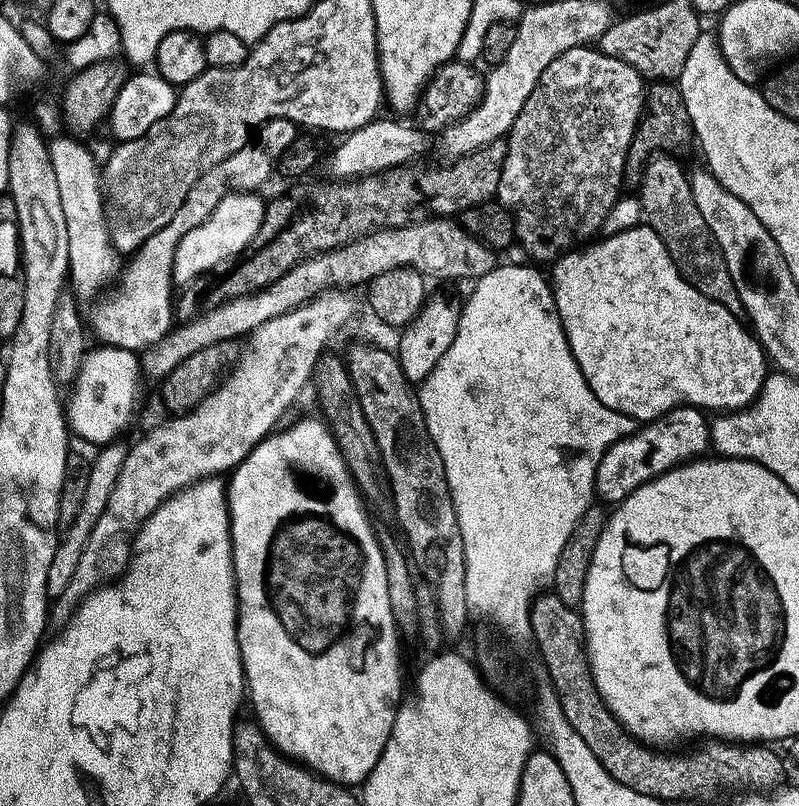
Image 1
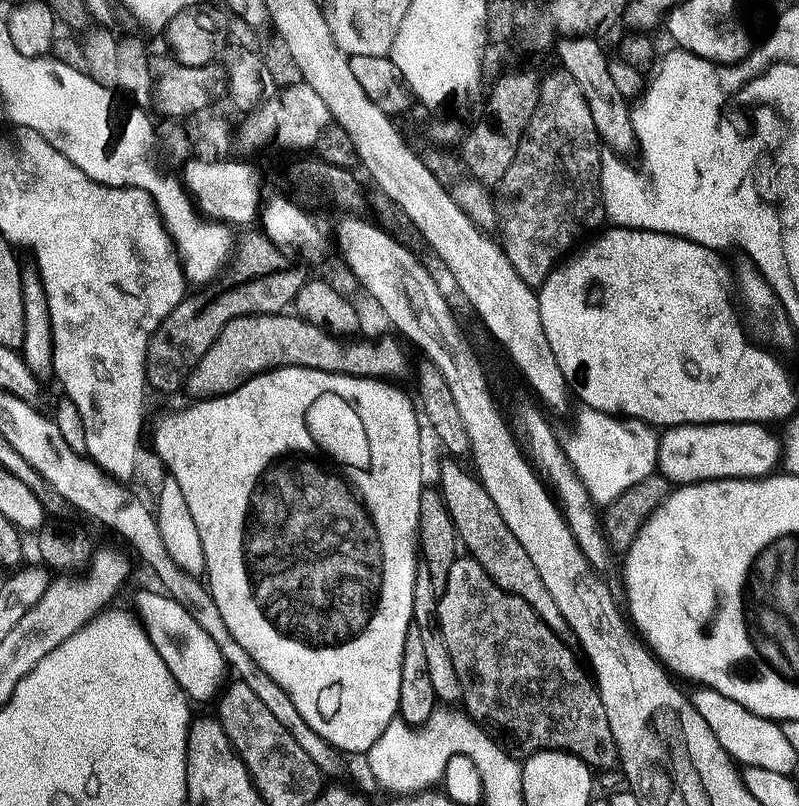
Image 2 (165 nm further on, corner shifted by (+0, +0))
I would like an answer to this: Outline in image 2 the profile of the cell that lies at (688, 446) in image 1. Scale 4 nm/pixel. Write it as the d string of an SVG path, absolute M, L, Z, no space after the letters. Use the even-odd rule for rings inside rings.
M684 424L681 428L670 428L663 433L658 444L658 472L666 477L669 485L704 484L707 480L763 480L775 473L780 464L780 440L762 424Z

